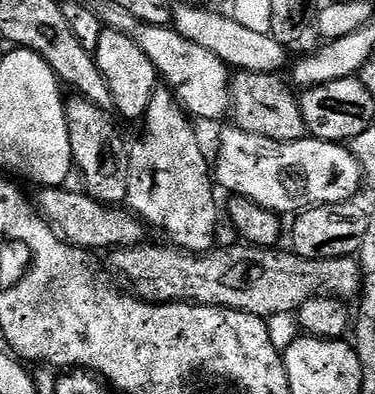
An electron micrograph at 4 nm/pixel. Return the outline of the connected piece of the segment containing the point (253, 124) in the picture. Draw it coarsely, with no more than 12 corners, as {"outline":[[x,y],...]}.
{"outline":[[235,71],[234,126],[273,141],[308,138],[282,74]]}

